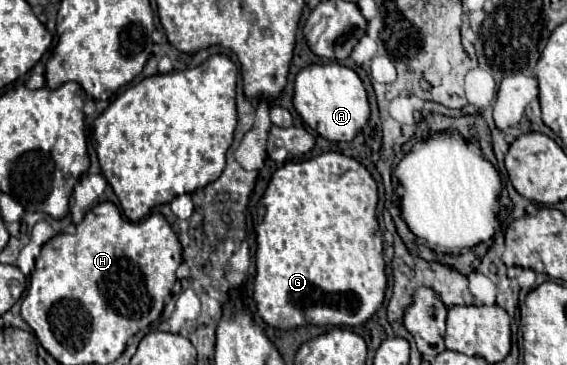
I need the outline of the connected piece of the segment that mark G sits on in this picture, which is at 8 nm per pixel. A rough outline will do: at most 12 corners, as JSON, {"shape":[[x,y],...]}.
{"shape":[[286,161],[256,223],[278,329],[354,327],[386,263],[370,171]]}

